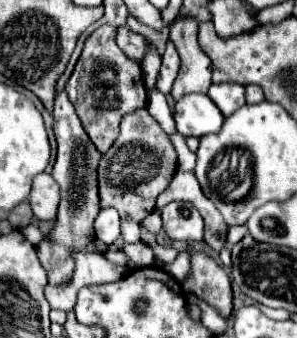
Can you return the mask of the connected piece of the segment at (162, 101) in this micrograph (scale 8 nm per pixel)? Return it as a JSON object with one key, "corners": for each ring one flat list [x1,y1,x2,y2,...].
{"corners":[[150,92,148,94,148,112,160,122,160,126,164,128,164,132,168,136,176,134,176,126,174,126,174,118,172,118,172,112,166,104,166,98,162,92]]}

